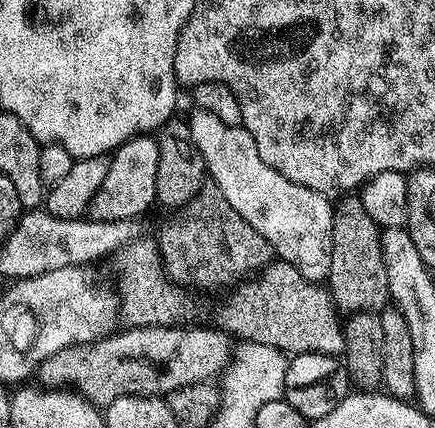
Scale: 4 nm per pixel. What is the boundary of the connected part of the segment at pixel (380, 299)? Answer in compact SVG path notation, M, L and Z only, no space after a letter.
M345 195L334 204L332 215L332 261L327 288L338 310L345 305L367 305L370 312L381 311L390 304L387 267L383 259L381 229L363 211L360 196Z

